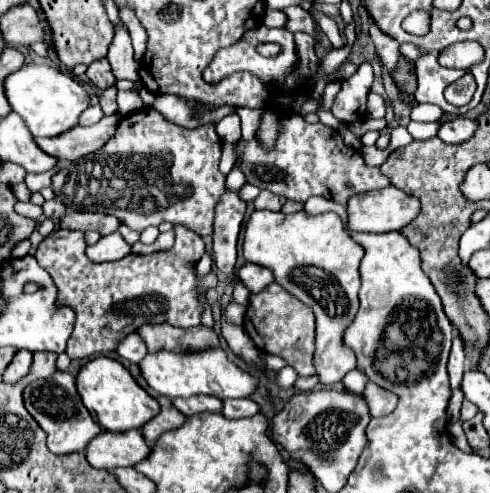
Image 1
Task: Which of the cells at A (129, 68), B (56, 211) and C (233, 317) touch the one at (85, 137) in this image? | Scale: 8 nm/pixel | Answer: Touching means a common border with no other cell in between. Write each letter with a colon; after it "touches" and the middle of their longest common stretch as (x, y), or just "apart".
A: apart
B: apart
C: apart

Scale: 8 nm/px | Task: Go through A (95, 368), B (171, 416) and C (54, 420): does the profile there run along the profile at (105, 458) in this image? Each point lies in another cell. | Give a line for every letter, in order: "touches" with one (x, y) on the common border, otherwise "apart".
A: touches (122, 431)
B: touches (145, 438)
C: touches (92, 439)

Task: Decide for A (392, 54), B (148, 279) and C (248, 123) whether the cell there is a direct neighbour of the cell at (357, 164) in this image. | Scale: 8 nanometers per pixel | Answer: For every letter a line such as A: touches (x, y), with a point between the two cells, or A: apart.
A: apart
B: apart
C: touches (247, 141)

